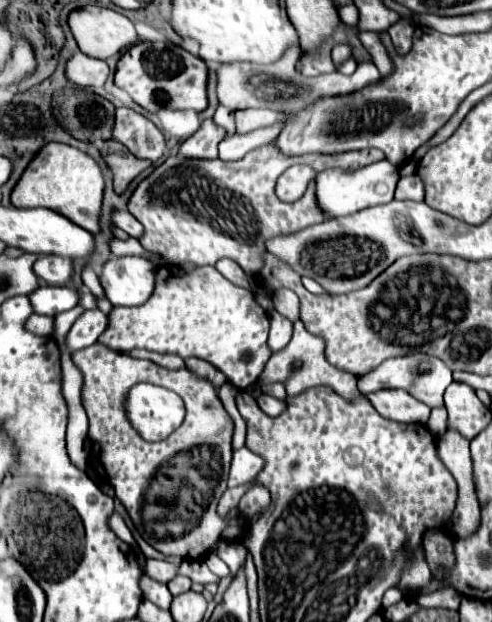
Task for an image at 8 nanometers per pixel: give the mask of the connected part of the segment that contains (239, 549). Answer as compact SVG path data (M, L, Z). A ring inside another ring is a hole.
M222 542L222 544L214 546L212 552L218 554L228 564L232 574L238 572L238 568L244 564L246 554L248 554L248 550L242 544L236 544L236 542Z

